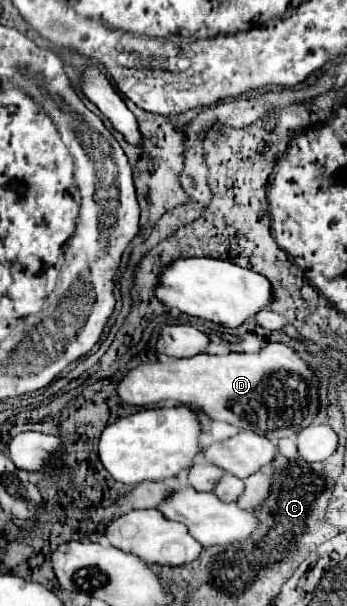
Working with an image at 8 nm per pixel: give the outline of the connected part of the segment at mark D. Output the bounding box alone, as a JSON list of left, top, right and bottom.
[115,343,319,441]

